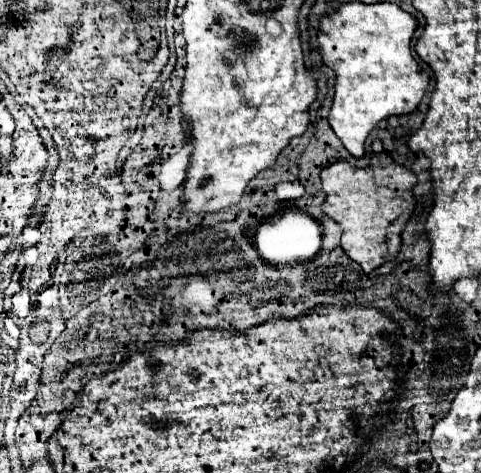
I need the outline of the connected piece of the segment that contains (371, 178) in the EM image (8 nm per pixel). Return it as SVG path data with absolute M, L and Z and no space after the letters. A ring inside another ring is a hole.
M336 161L322 171L322 187L326 193L322 209L344 227L342 249L364 273L370 273L386 261L394 261L398 255L402 243L400 235L416 207L412 193L416 181L416 175L402 165L384 167L374 163L374 167L358 169L346 161Z

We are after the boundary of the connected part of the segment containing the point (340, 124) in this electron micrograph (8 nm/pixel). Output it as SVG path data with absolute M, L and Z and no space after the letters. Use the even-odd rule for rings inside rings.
M346 3L336 13L320 19L320 53L324 63L336 73L336 95L328 115L328 123L342 141L342 145L356 157L364 157L364 141L376 129L376 125L392 115L408 115L412 113L428 87L428 75L420 73L418 63L412 57L410 41L418 27L418 19L406 11L402 11L394 3Z

